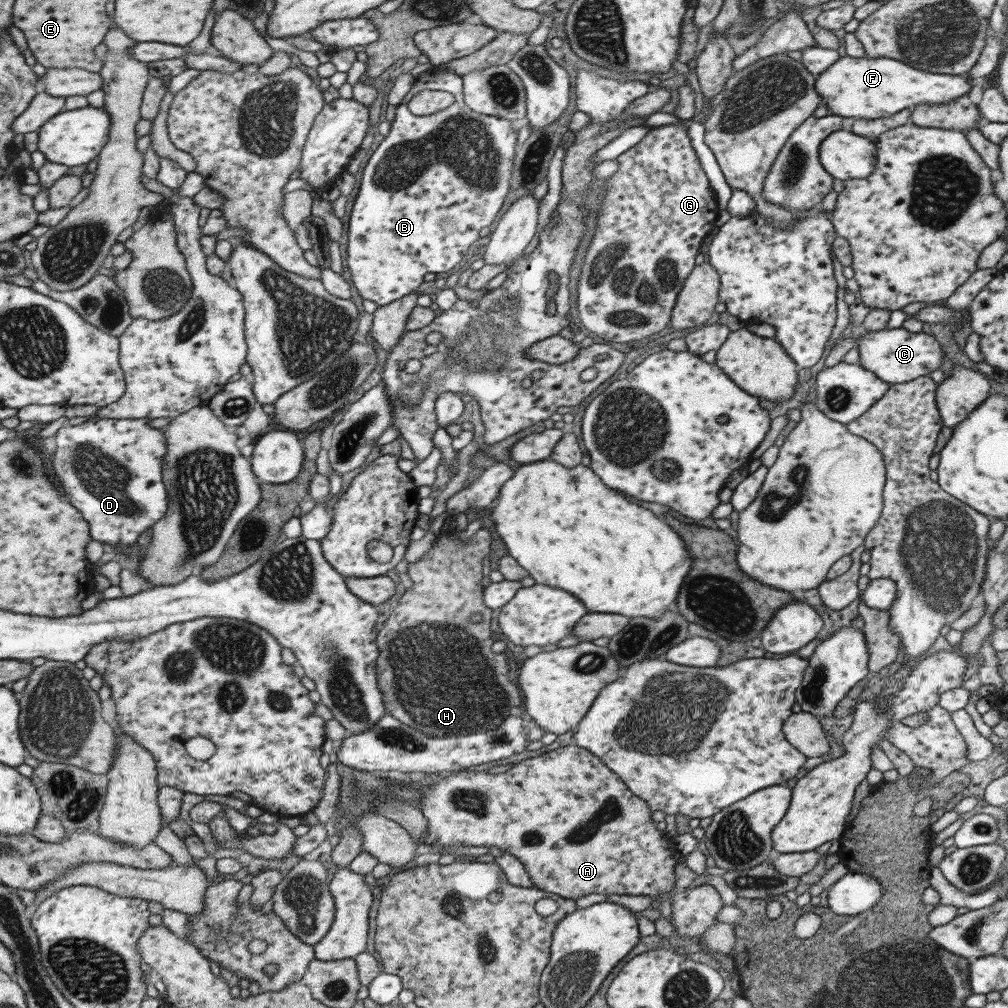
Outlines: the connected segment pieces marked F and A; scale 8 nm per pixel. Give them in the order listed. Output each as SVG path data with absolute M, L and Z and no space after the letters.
M839 57L815 79L813 90L825 100L828 114L845 118L887 118L917 104L946 104L971 89L966 74L950 75L922 71L892 58Z
M575 744L560 746L554 750L542 753L533 758L522 760L503 773L491 775L487 771L454 773L441 779L441 781L427 786L420 796L420 808L426 818L426 835L419 838L417 845L436 846L438 848L446 846L496 846L500 850L507 851L514 856L523 866L527 876L530 878L534 887L545 892L556 894L561 898L575 901L585 895L594 895L602 898L609 894L630 894L631 896L656 896L663 892L674 890L673 868L679 855L672 845L671 839L664 839L663 832L657 830L656 822L651 820L651 812L644 800L635 796L624 784L623 781L611 772L600 760L599 757L579 748Z

